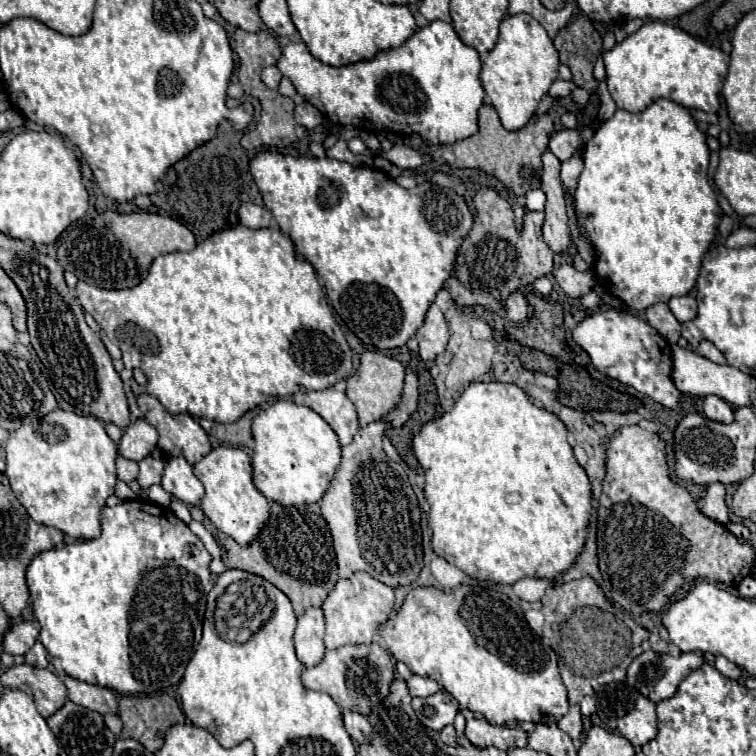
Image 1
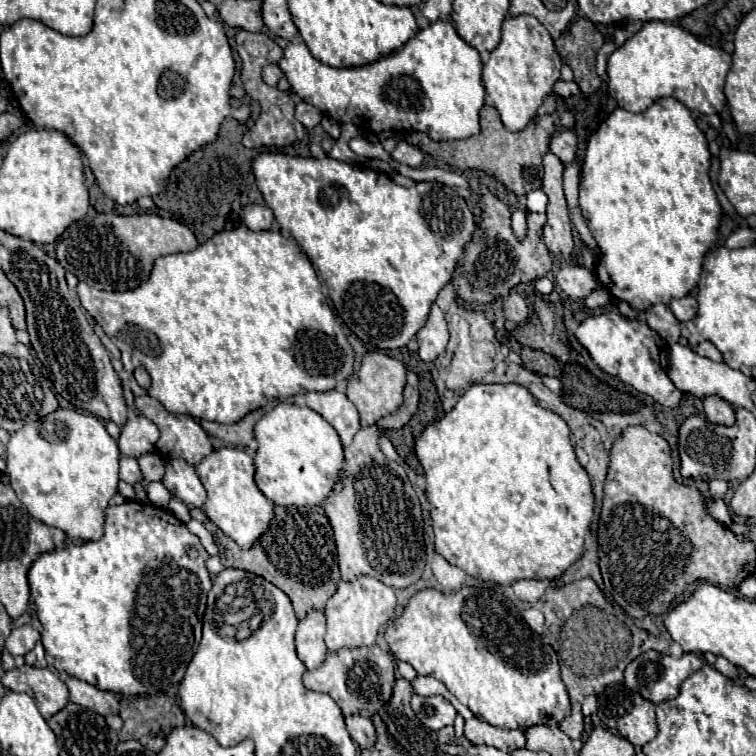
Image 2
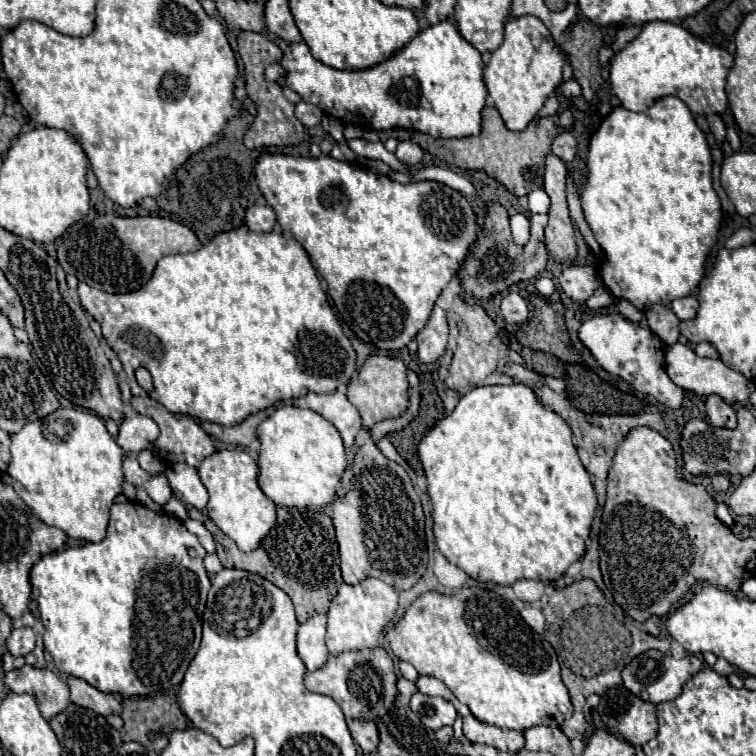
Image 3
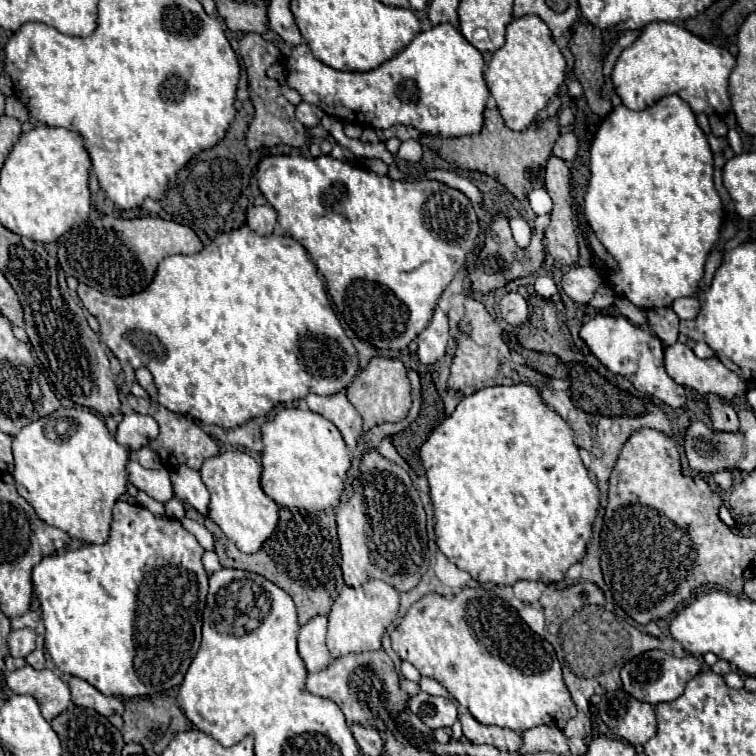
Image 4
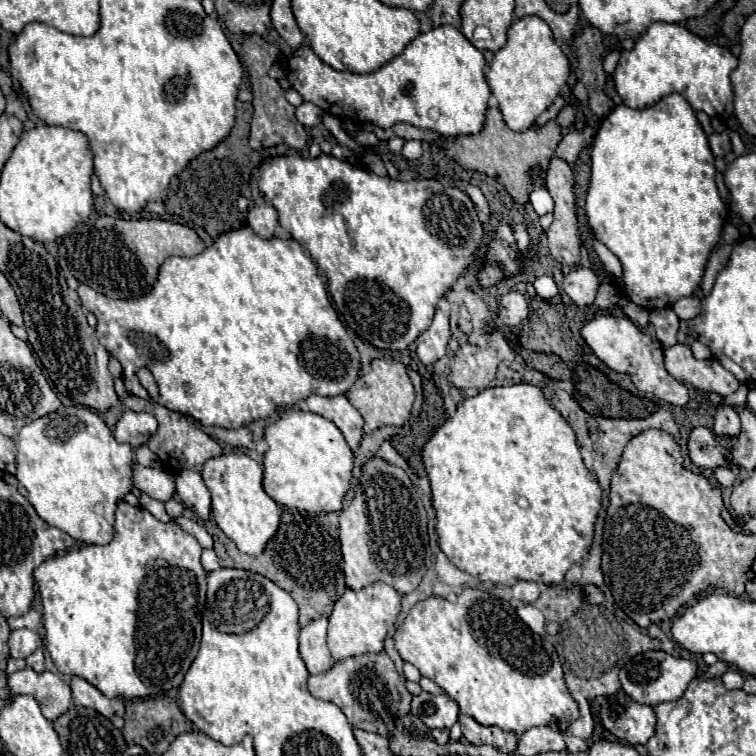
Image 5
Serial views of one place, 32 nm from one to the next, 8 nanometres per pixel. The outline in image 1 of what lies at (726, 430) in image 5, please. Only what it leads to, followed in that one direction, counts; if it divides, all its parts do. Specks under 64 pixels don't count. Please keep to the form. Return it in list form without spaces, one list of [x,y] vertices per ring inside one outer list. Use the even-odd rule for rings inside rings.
[[[706,396],[704,398],[704,414],[710,418],[710,420],[716,420],[716,422],[732,422],[734,420],[734,410],[728,402],[724,402],[722,398],[718,396]]]

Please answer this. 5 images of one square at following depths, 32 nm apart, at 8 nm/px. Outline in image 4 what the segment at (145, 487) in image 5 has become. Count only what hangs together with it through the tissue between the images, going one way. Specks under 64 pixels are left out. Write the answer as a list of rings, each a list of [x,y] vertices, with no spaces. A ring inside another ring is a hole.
[[[130,456],[126,464],[126,472],[128,472],[128,482],[132,482],[138,490],[144,490],[148,496],[152,496],[158,502],[166,504],[174,496],[166,468],[146,470],[138,464],[136,456]]]

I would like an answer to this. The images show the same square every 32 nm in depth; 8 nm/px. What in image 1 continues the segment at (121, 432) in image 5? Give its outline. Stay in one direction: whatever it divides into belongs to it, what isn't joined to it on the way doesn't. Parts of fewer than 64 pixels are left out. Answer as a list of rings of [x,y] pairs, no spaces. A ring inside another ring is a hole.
[[[132,420],[120,440],[120,454],[128,460],[140,462],[156,448],[158,434],[146,420]]]

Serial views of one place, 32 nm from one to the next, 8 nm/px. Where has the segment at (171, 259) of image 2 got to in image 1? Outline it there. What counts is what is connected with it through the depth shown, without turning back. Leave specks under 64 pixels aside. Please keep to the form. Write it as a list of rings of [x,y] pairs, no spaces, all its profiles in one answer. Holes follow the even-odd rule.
[[[236,226],[236,228],[228,228],[224,232],[214,232],[212,236],[202,240],[190,252],[170,252],[170,254],[158,256],[150,264],[148,276],[134,288],[104,290],[104,288],[90,286],[86,282],[78,282],[76,292],[78,292],[78,300],[80,300],[82,308],[86,310],[86,314],[90,314],[102,326],[106,336],[122,350],[124,366],[126,368],[140,368],[146,374],[148,384],[142,386],[142,394],[156,396],[160,400],[160,404],[172,414],[184,412],[194,418],[208,418],[208,420],[216,420],[216,422],[236,422],[244,412],[264,404],[270,398],[290,396],[290,394],[308,392],[308,390],[324,390],[330,384],[338,382],[340,378],[346,378],[352,368],[350,346],[348,346],[340,326],[334,320],[334,314],[328,306],[326,294],[322,292],[322,288],[318,284],[314,268],[306,260],[298,260],[294,254],[292,240],[274,228],[252,230],[252,228]]]

